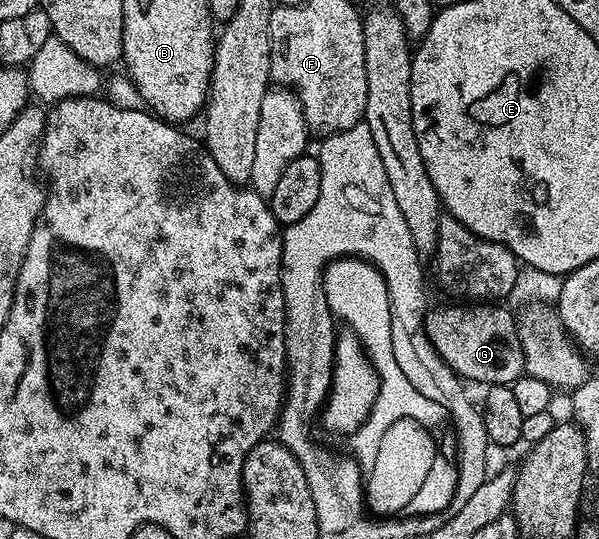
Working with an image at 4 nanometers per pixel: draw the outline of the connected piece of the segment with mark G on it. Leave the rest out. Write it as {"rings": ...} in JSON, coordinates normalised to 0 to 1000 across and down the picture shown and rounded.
{"rings":[[[813,560],[753,568],[756,570],[740,573],[721,570],[710,584],[706,616],[735,664],[766,701],[803,709],[808,716],[850,716],[875,696],[870,638],[863,631],[861,592],[855,577]]]}

